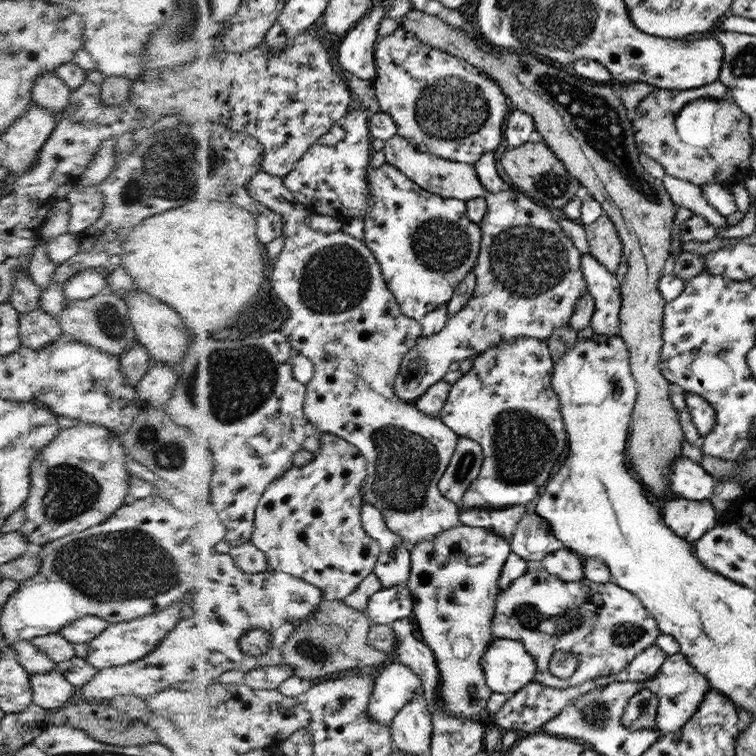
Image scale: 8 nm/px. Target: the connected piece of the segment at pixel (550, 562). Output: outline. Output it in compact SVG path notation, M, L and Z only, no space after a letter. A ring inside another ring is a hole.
M564 546L547 554L537 566L564 581L582 580L585 575L584 558Z

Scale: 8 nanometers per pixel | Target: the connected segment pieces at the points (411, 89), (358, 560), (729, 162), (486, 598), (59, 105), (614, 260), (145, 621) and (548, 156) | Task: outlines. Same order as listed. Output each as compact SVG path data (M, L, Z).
M403 26L379 41L377 67L375 81L383 112L393 117L401 136L412 141L417 149L446 157L446 160L474 165L482 155L500 146L502 124L508 114L508 98L501 85L489 73L466 63L461 57L434 48Z
M323 433L320 440L320 447L313 452L312 460L304 466L295 466L290 472L276 480L262 497L261 503L257 508L257 531L251 540L260 549L266 552L269 558L270 566L273 570L290 573L291 575L302 577L304 580L310 581L312 584L318 585L325 592L325 600L342 601L354 594L358 587L370 576L377 572L377 564L384 552L382 541L373 537L373 535L365 529L364 525L364 508L365 508L365 481L369 476L369 461L363 455L358 445L352 444L349 440L342 438L334 433Z
M719 80L700 88L688 90L656 89L646 96L632 114L637 145L642 154L659 162L668 176L702 186L710 182L726 185L747 179L750 174L750 155L753 153L751 117L733 99L729 87Z
M459 524L443 532L434 540L424 541L412 547L413 569L408 582L415 598L415 616L423 633L425 643L436 653L443 683L439 690L443 708L449 714L478 720L489 702L490 687L481 667L482 655L494 639L492 633L493 616L496 614L497 596L500 594L501 572L506 559L512 552L510 540L488 528L470 527Z
M53 72L41 74L32 89L32 100L51 112L62 112L70 102L71 90Z
M603 214L596 222L585 226L589 254L597 258L610 272L616 272L624 255L624 244L616 225Z
M187 598L173 602L166 610L142 616L124 623L109 624L109 626L89 642L88 654L85 659L96 669L117 667L136 662L152 652L160 641L178 624L189 609Z
M526 142L516 148L508 148L500 158L500 164L517 190L527 192L543 207L563 208L576 196L581 183L561 159L543 142Z

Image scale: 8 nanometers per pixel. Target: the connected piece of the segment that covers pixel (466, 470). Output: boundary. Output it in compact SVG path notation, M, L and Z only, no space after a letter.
M459 436L457 450L446 467L445 476L441 481L441 490L451 501L462 506L465 493L481 472L484 462L484 449L476 440Z

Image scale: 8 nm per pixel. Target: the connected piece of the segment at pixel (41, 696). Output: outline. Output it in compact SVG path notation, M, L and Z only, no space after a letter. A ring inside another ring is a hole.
M56 669L52 672L27 674L27 681L33 690L33 703L47 711L62 708L78 695L78 689Z

